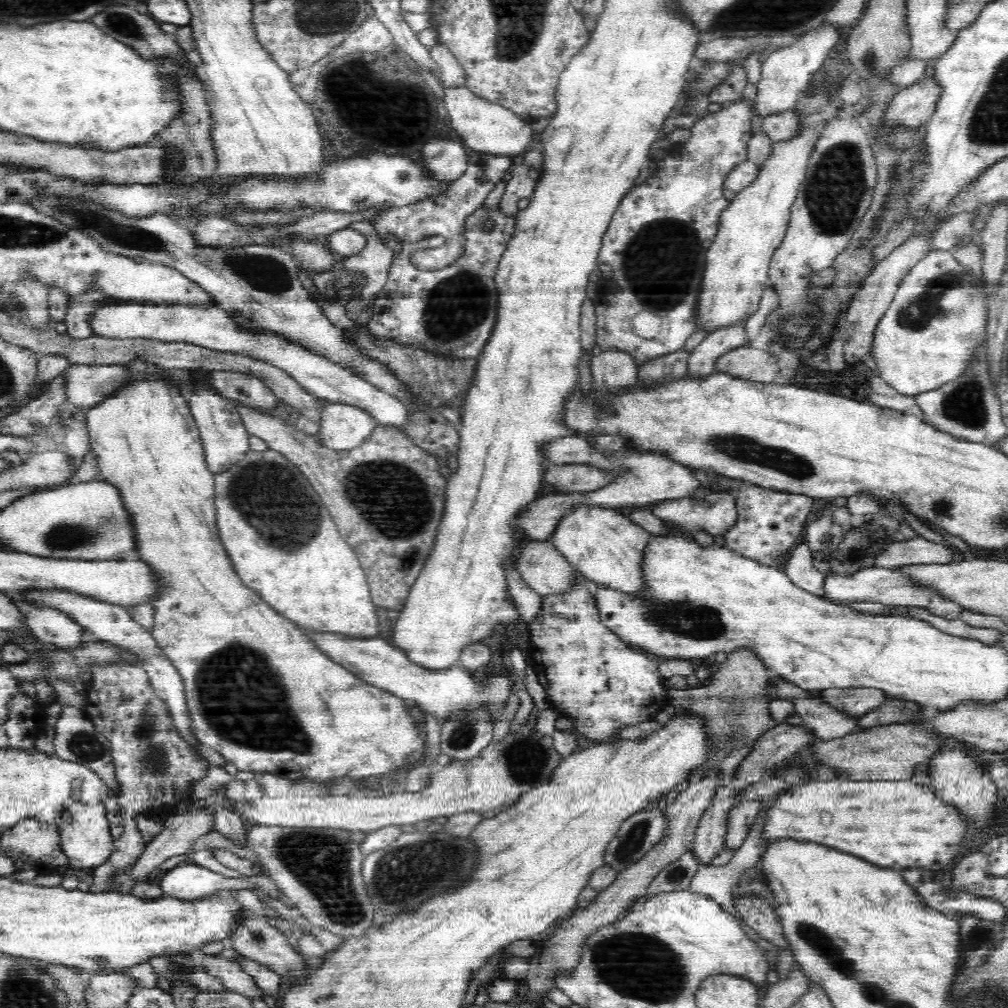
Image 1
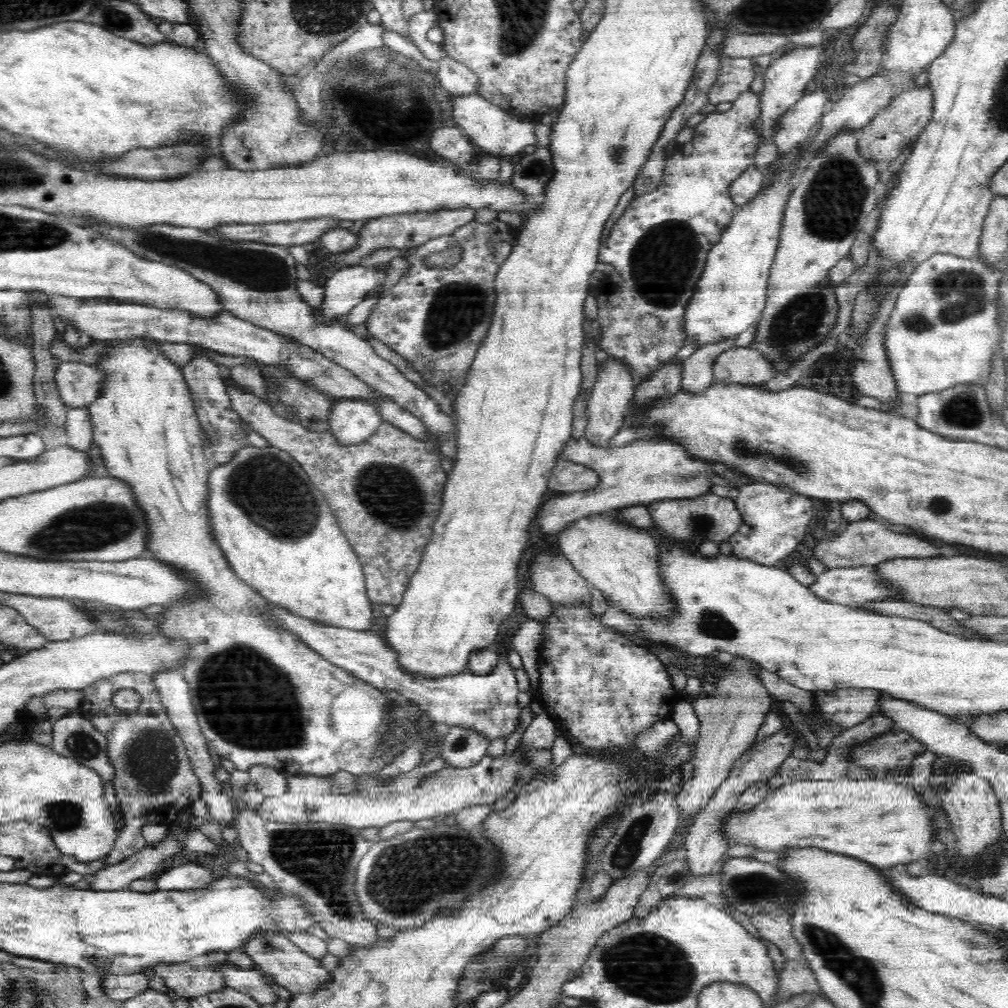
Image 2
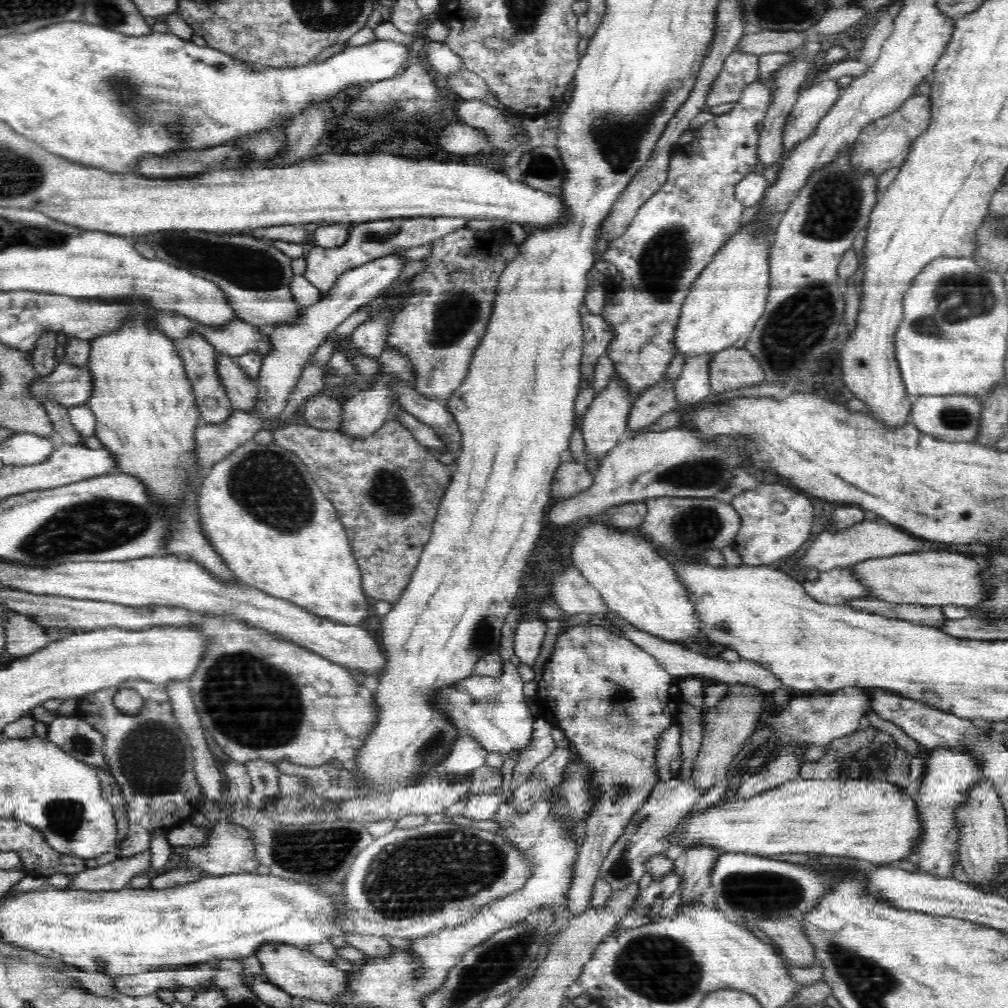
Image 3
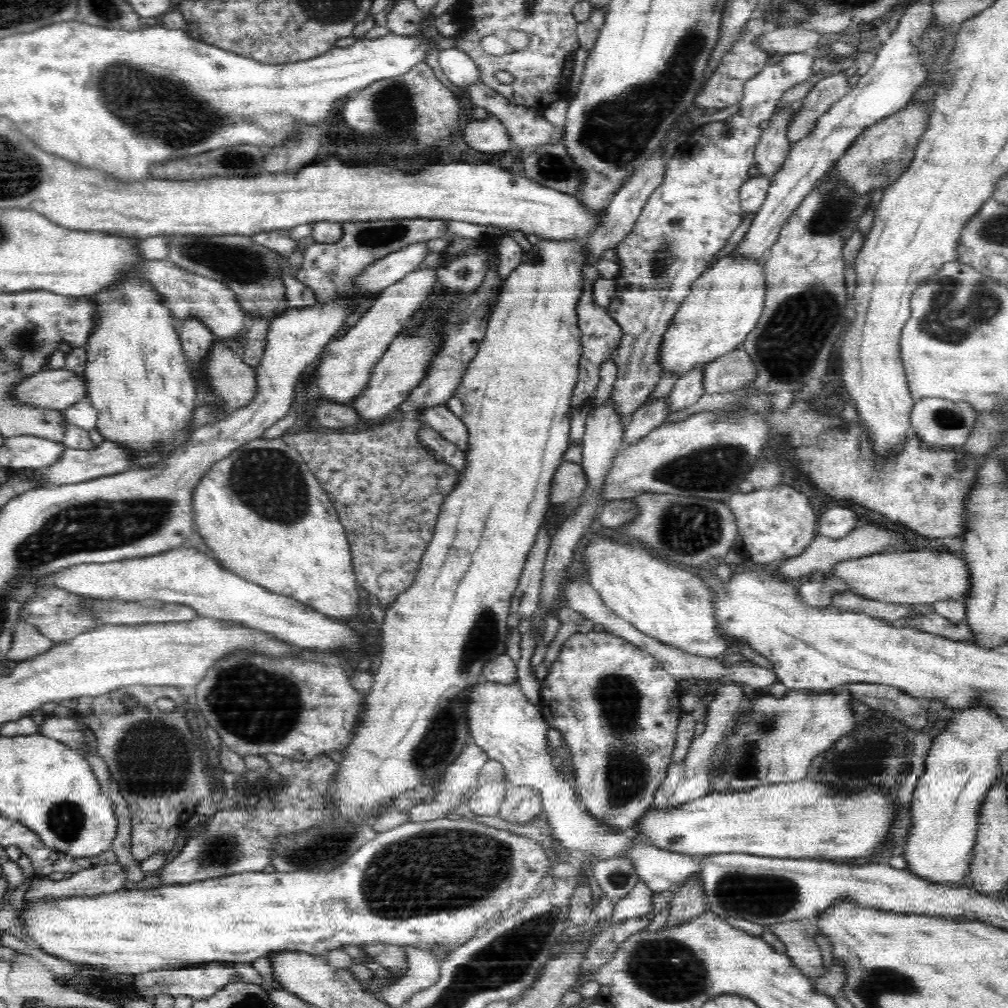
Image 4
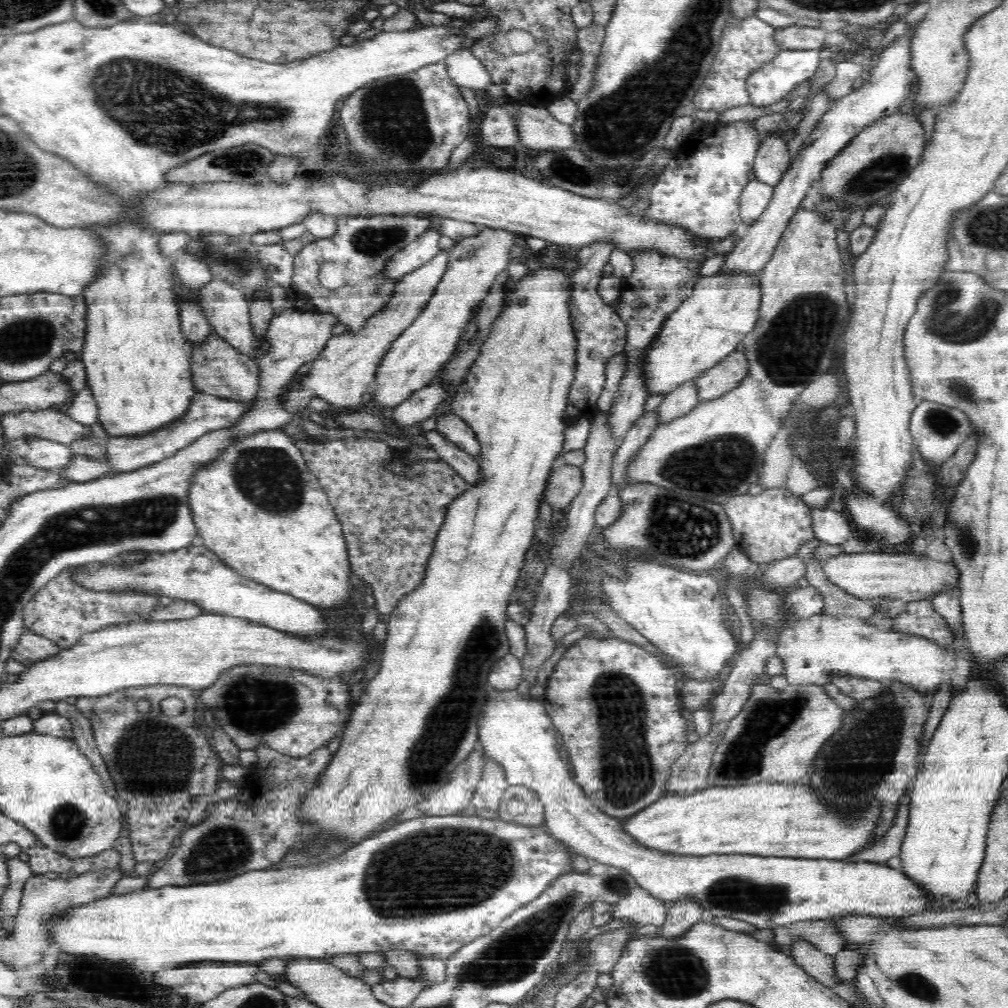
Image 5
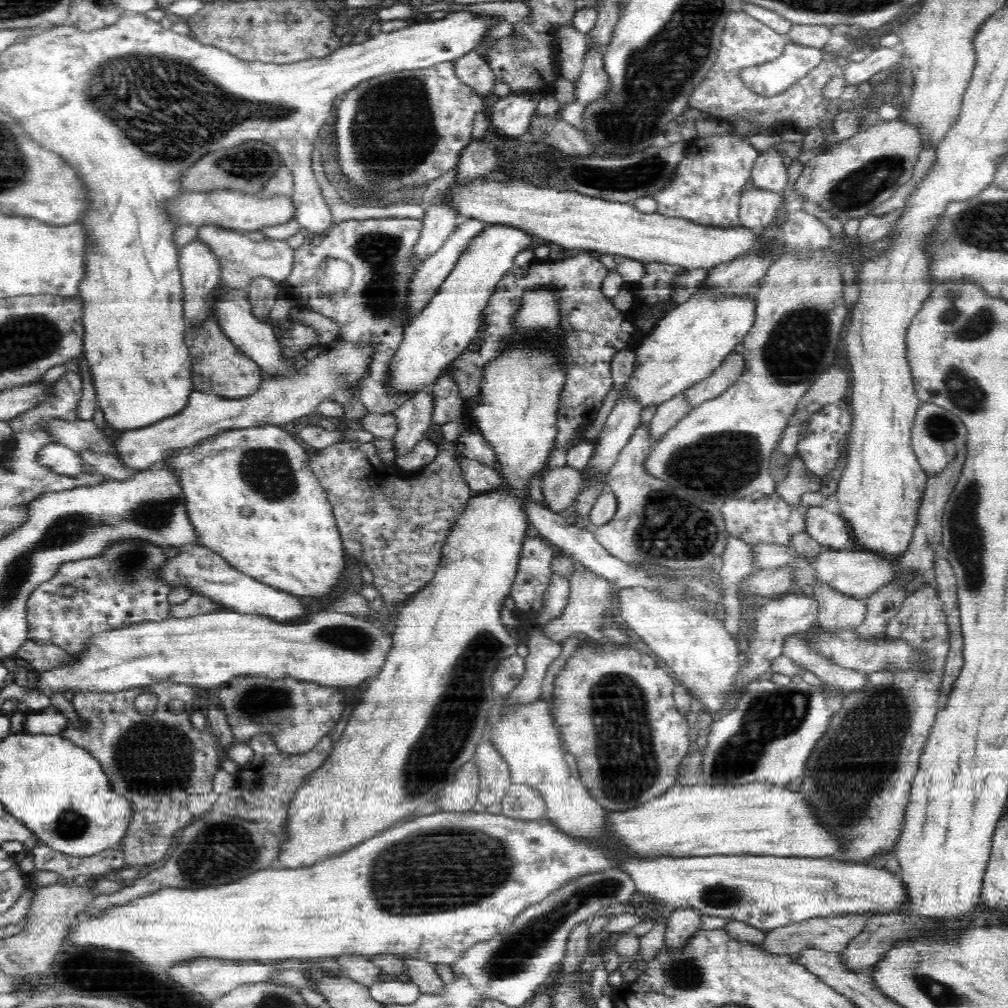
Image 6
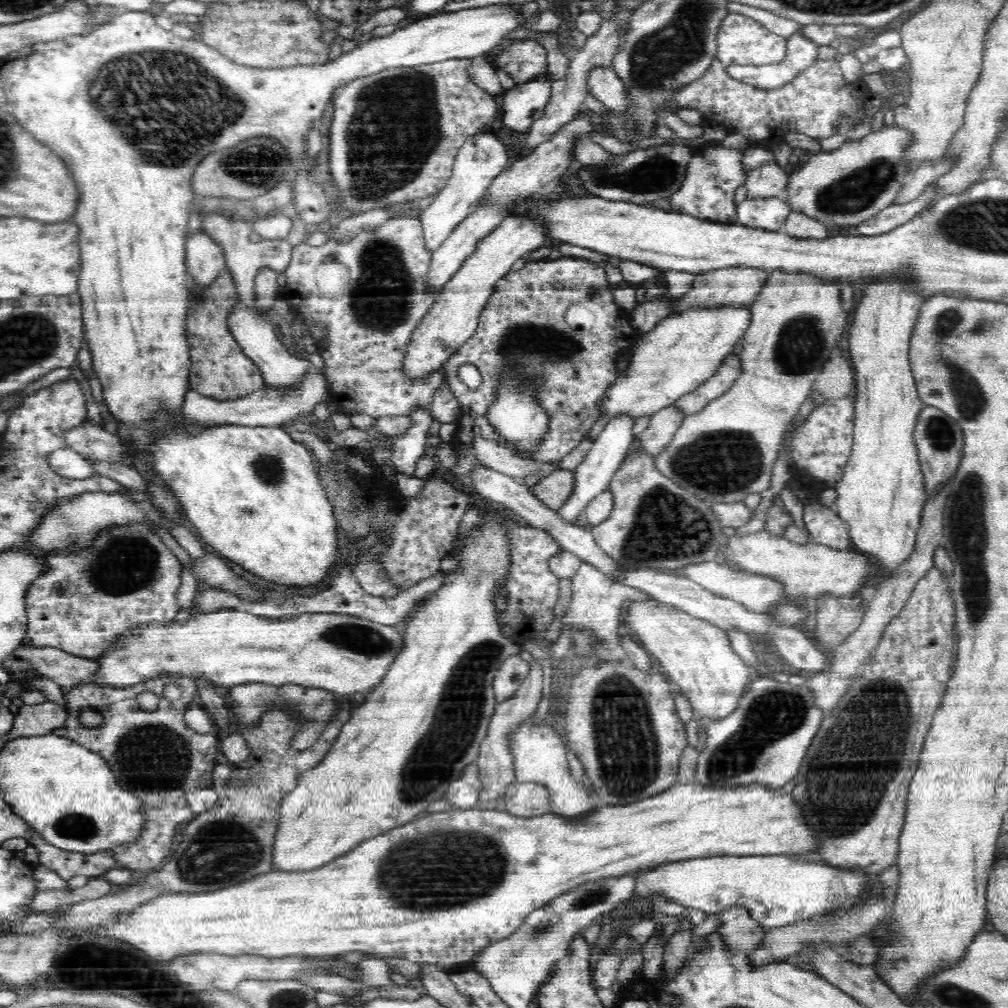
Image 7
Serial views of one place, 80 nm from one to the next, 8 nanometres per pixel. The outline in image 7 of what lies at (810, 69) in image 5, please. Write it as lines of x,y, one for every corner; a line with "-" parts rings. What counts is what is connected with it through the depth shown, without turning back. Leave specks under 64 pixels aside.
800,30
787,38
786,59
779,64
764,66
738,65
729,68
734,80
751,84
761,90
778,90
817,62
818,44
806,39

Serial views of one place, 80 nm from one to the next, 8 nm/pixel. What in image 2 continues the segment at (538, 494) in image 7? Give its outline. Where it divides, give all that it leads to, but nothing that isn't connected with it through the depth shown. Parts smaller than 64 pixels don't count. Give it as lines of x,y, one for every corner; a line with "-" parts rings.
558,460
550,472
548,486
553,494
587,491
597,486
600,476
595,470
572,461

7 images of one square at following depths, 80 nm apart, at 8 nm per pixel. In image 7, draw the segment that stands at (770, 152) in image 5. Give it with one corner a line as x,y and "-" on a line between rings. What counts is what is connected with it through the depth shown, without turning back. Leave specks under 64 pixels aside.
777,161
766,162
760,168
749,171
743,185
746,187
748,198
780,197
784,194
789,176
786,165
781,165

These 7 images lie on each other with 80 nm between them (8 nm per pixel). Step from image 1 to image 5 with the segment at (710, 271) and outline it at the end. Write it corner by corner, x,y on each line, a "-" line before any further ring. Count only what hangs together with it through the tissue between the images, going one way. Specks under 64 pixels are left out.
750,273
750,276
707,276
698,279
694,285
692,294
665,320
661,332
658,333
657,342
646,356
646,385
650,396
663,394
666,396
674,392
684,382
698,378
704,370
716,366
720,360
724,360
728,354
736,351
736,348
745,340
745,336
754,330
761,308
761,281
758,273

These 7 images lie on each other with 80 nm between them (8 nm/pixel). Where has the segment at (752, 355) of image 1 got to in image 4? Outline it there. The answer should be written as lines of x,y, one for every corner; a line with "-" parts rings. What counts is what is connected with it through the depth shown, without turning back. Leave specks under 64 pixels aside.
732,350
703,368
706,394
724,394
746,387
757,377
756,367
744,350

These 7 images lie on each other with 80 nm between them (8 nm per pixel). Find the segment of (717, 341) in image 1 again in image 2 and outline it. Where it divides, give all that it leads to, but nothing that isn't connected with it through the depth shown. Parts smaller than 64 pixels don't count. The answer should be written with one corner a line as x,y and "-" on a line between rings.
736,336
725,338
723,342
698,348
682,362
681,389
686,392
704,392
712,384
713,362
719,354
735,348

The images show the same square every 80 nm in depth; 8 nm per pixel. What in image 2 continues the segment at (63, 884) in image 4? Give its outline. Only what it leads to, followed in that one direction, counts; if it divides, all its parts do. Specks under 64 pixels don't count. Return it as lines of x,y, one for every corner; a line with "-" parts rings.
169,831
163,840
154,846
147,846
121,863
109,864
95,872
88,886
96,891
111,891
127,888
132,880
148,878
164,860
181,851
181,842

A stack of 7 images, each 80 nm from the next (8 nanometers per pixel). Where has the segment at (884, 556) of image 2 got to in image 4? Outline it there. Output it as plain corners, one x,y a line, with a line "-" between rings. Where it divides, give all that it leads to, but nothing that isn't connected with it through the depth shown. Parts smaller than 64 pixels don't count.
861,521
852,532
839,540
832,540
821,534
816,535
812,545
805,552
789,557
785,562
780,563
776,572
778,572
778,575
786,577
786,579
799,579
816,571
828,574
829,570
832,570
832,566
836,566
838,562
854,560
862,558
862,556
870,556
870,554
884,554
889,548
900,543
908,543
904,535
875,523

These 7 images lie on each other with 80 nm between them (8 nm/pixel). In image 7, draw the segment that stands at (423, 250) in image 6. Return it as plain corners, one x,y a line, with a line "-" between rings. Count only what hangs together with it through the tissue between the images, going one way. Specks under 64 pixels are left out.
493,133
475,135
466,140
458,151
446,186
439,196
434,198
434,202
418,216
422,223
423,250
427,250
428,254
434,252
446,240
454,227
472,214
476,204
485,194
488,194
488,188
494,177
509,167
509,160
505,144

